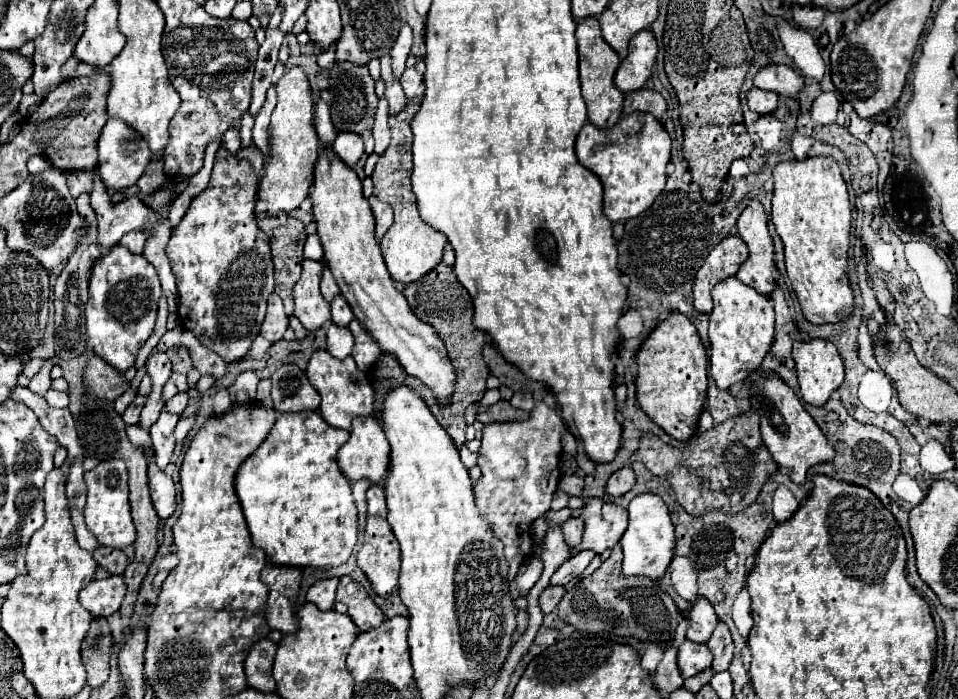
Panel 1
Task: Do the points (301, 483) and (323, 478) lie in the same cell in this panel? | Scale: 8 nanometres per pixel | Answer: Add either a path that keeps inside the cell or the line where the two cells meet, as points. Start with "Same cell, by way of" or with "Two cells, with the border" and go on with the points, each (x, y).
Same cell, by way of (319, 484)

